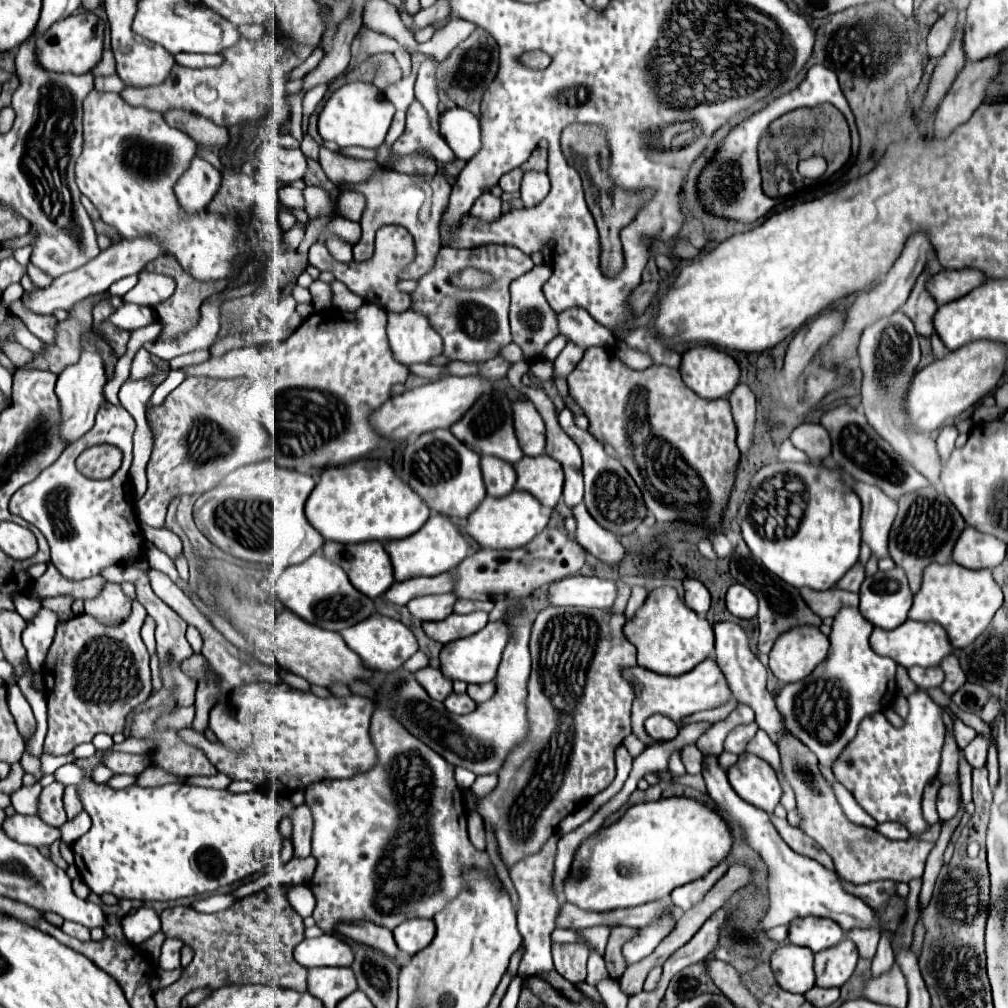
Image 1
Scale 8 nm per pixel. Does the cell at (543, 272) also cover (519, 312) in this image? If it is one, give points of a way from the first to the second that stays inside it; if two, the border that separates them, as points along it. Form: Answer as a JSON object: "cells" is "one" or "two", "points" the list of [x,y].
{"cells":"one","points":[[529,292]]}

